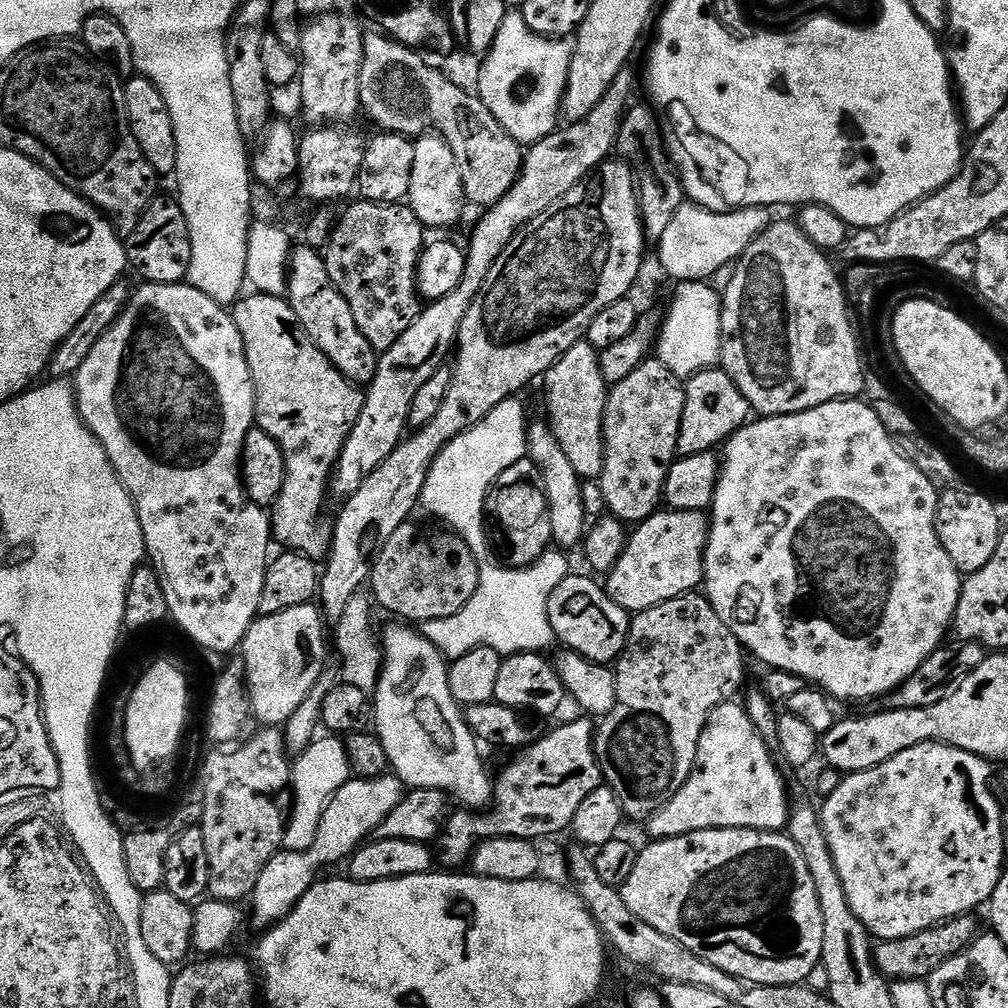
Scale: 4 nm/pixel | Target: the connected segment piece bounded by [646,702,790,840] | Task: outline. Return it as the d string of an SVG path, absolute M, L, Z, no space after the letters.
M743 703L719 704L708 715L708 721L702 730L702 738L698 742L696 765L690 778L686 778L682 790L678 790L678 794L674 794L674 798L666 802L666 806L662 806L662 810L658 810L646 822L649 837L652 840L665 840L707 828L757 828L763 832L787 829L790 799L788 800L784 780L780 777L772 756L773 753L758 734L754 722L750 722L748 711L745 710Z

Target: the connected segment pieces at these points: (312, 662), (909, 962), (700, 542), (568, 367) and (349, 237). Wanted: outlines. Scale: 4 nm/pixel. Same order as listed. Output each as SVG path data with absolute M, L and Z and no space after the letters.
M315 603L282 610L282 614L257 616L242 645L244 679L253 717L264 726L283 726L302 706L324 673L330 644L324 641L326 621Z
M972 914L956 916L953 920L935 924L933 928L927 928L918 934L910 934L906 938L879 941L872 950L872 961L876 963L876 971L892 982L927 981L928 975L934 970L938 970L938 966L942 966L942 962L963 952L964 947L976 939L978 935L976 918Z
M658 510L648 520L635 525L624 545L618 562L606 573L608 597L630 614L645 612L670 598L678 598L687 592L695 592L704 582L704 547L708 541L709 517L704 512L673 512Z
M587 342L570 346L570 350L566 350L566 354L562 354L562 358L556 361L556 365L544 373L543 384L544 404L548 407L546 423L558 438L558 446L562 446L562 450L566 450L566 458L570 458L570 463L581 478L599 477L604 461L604 411L610 385L602 378L597 349L591 348Z
M363 198L357 204L349 203L344 217L335 221L332 237L323 249L324 265L330 274L330 282L350 302L350 310L354 313L354 322L358 322L358 330L366 334L366 342L374 346L377 354L390 350L410 326L416 324L422 307L422 297L416 289L416 267L420 261L420 253L426 243L426 229L423 222L414 214L407 203L379 204Z

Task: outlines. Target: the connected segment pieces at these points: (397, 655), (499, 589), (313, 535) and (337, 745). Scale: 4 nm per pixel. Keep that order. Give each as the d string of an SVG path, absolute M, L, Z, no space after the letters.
M392 622L385 632L382 632L382 652L383 660L378 669L380 681L376 684L376 696L374 692L374 732L379 736L382 746L386 750L386 758L388 759L391 771L398 777L405 786L409 789L413 788L433 788L434 790L442 790L448 793L449 797L461 800L463 807L468 810L484 810L493 803L494 800L494 780L488 772L484 769L484 760L480 757L482 751L481 745L478 743L475 734L470 730L470 726L464 720L464 714L461 705L457 704L454 694L448 685L448 669L450 667L449 661L446 659L445 653L440 652L423 636L420 632L415 632L415 627L409 626L404 622Z
M520 402L494 406L482 422L470 431L454 438L436 455L420 495L420 504L432 516L445 520L447 527L461 536L470 546L477 566L480 567L480 585L474 598L466 602L458 614L442 622L444 636L448 639L446 656L449 661L462 658L471 648L489 648L501 657L516 656L520 652L543 653L554 644L548 603L550 594L570 575L568 560L563 551L549 550L529 568L510 568L498 562L490 547L486 531L484 504L496 480L510 470L528 451L529 417L524 417Z
M261 294L241 295L231 305L232 321L238 326L238 334L242 334L242 346L246 354L246 362L250 366L250 374L256 391L255 427L261 428L282 450L282 458L286 462L286 478L282 482L282 490L278 498L270 506L272 521L272 539L281 549L289 552L300 552L317 562L323 561L332 549L332 524L324 516L324 499L329 499L332 474L336 470L336 459L342 454L342 446L346 446L346 438L350 430L358 422L358 414L362 414L364 392L337 370L310 342L306 330L298 322L298 314L288 305L284 296L265 296Z
M328 734L325 735L325 740L323 738L318 738L305 752L299 753L295 757L294 763L292 764L292 782L290 785L290 792L291 795L296 795L296 801L292 804L292 812L290 808L290 815L287 817L286 820L286 827L284 829L284 848L287 849L289 852L305 852L306 850L310 850L310 846L314 846L314 838L318 838L318 826L322 822L322 814L326 810L326 806L330 802L330 798L334 798L334 794L336 791L341 788L344 783L352 776L352 767L350 766L350 762L348 761L348 755L344 750L344 740L337 738L335 735Z

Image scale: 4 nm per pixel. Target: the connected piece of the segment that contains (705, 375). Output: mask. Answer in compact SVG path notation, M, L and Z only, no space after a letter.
M723 367L707 368L698 374L689 376L684 384L684 393L686 394L686 406L682 406L682 426L678 430L678 446L676 447L677 457L693 456L719 449L725 440L730 439L739 428L749 423L750 409L746 398L742 390L734 386L734 378L730 378L730 374L726 374Z

